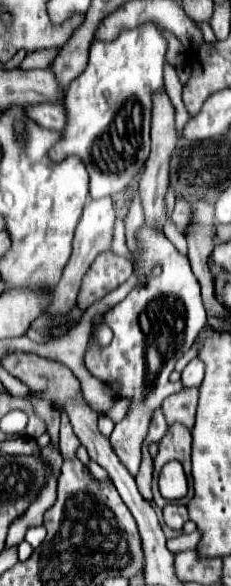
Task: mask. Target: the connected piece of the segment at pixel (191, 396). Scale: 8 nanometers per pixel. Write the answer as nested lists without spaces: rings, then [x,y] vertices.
[[[181,389],[175,395],[169,395],[163,401],[163,415],[167,419],[167,425],[171,423],[181,423],[189,429],[193,429],[195,423],[195,409],[197,409],[197,397],[199,397],[199,389]]]

